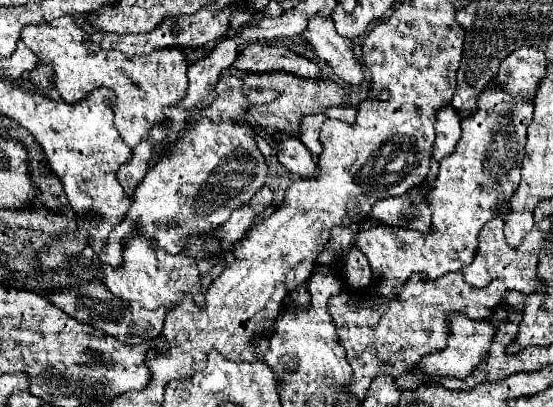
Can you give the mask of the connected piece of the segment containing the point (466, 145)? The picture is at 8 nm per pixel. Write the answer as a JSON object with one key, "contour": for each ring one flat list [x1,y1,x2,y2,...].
{"contour":[[486,87,478,97,478,111,462,119,462,137,456,145,456,151,440,161,440,173,428,191,428,207,432,211,434,227,430,233,420,233,412,229,400,229,390,225,372,227,356,235,356,247,368,257,372,269,372,282,382,283,382,297,394,299,394,291,404,287,410,275,426,273,430,279,436,279,450,271,460,271,464,265,470,265,478,247,478,231,484,223,494,217,494,205,506,201,520,185,520,165,524,157,526,127,532,121,532,103,514,101,508,93,498,87]]}

